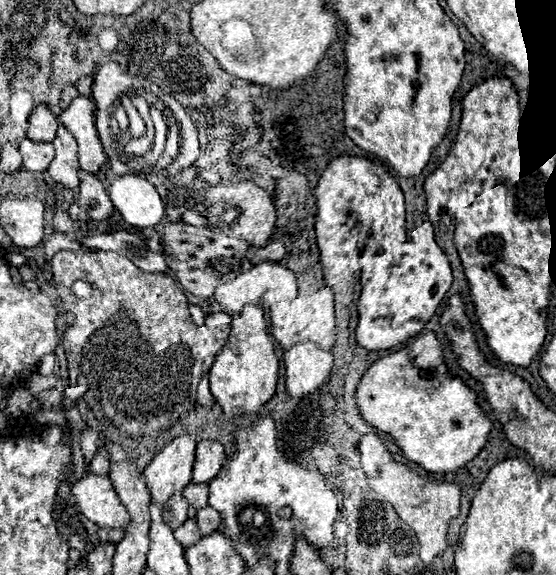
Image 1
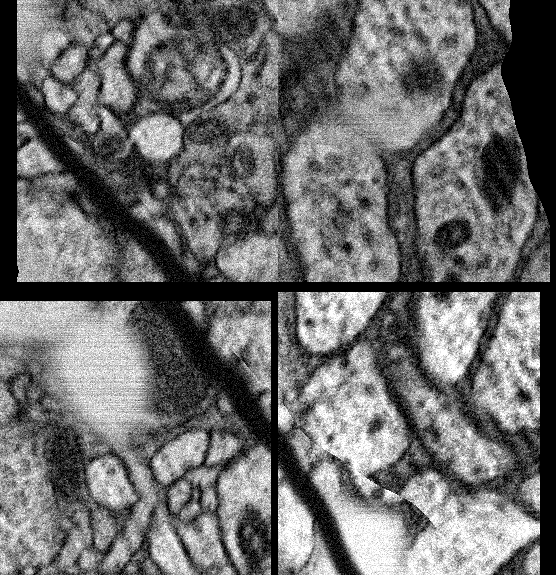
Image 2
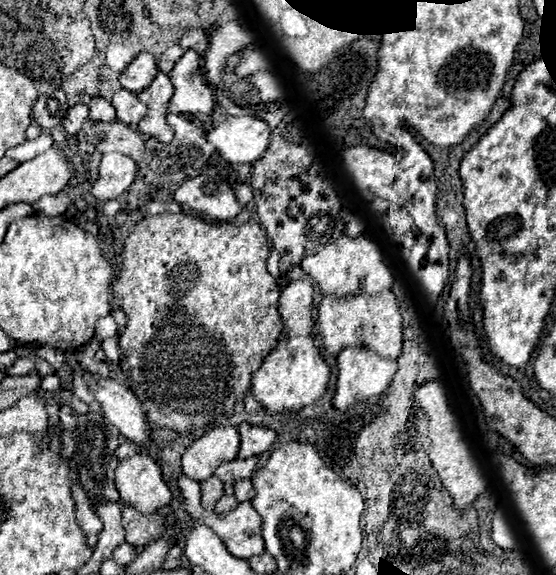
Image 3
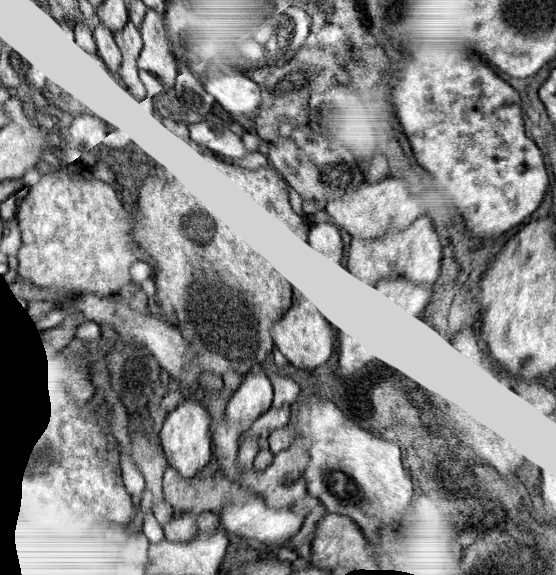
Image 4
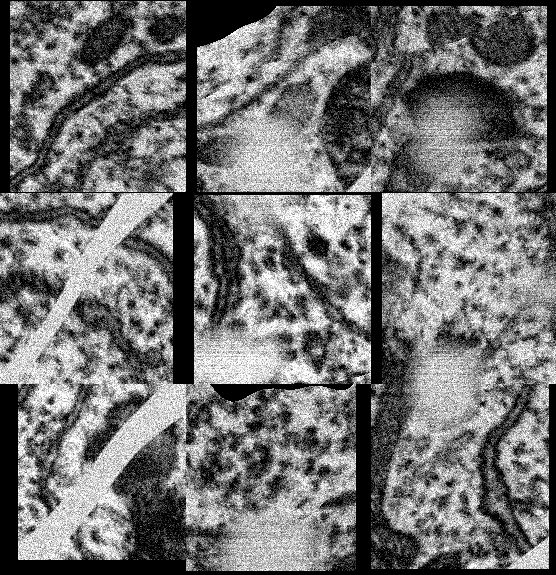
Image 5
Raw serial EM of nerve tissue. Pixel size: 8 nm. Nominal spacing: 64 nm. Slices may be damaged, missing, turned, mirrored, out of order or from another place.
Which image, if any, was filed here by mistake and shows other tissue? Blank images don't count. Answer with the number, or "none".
5

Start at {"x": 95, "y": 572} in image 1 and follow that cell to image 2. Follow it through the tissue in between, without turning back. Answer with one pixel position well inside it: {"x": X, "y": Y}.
{"x": 107, "y": 525}

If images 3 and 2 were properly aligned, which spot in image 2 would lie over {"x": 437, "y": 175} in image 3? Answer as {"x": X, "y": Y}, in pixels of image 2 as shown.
{"x": 391, "y": 178}

